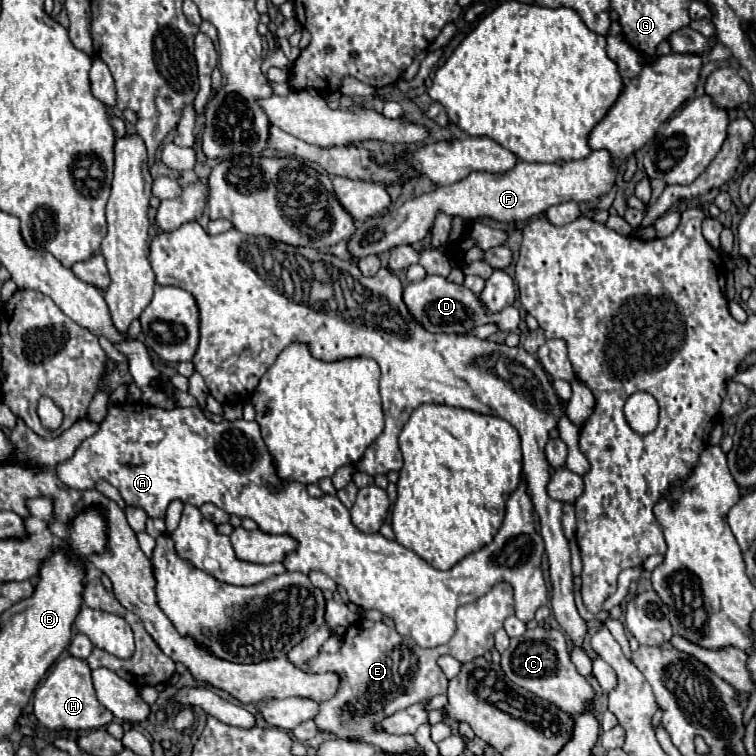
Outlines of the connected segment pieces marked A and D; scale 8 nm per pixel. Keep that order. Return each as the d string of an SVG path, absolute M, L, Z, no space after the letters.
M124 402L110 408L106 420L100 424L100 430L86 438L74 452L74 456L56 468L58 478L78 490L90 490L94 484L104 478L112 486L116 486L126 502L126 506L140 506L146 510L150 518L158 518L166 514L168 504L174 498L180 498L184 504L202 506L204 502L212 502L218 508L224 508L228 514L236 514L240 518L252 518L262 532L268 534L290 534L298 540L296 552L286 556L284 566L288 572L308 574L312 570L320 570L328 574L338 586L348 592L350 602L362 606L366 610L380 610L386 616L394 618L396 630L402 636L412 636L420 648L436 648L446 644L454 630L456 610L476 598L484 596L496 582L508 582L514 590L514 610L522 622L534 620L534 614L540 606L548 604L548 588L542 572L542 554L544 540L538 528L538 516L534 506L526 494L526 484L522 480L520 488L512 492L506 502L506 518L498 534L490 544L480 548L478 552L468 554L450 570L436 570L426 564L412 550L406 550L396 540L388 540L382 534L364 534L360 532L350 518L348 508L336 496L312 498L304 484L300 482L284 482L276 476L276 464L268 448L264 446L260 424L256 420L248 422L240 420L222 420L212 422L204 416L200 408L156 408L142 402Z
M426 276L422 282L406 284L404 286L404 302L412 316L428 330L428 332L454 332L464 334L472 330L474 326L482 324L496 324L502 332L514 332L520 324L520 312L514 306L506 306L500 312L488 312L484 302L480 302L480 296L474 294L466 286L458 286L444 276Z

